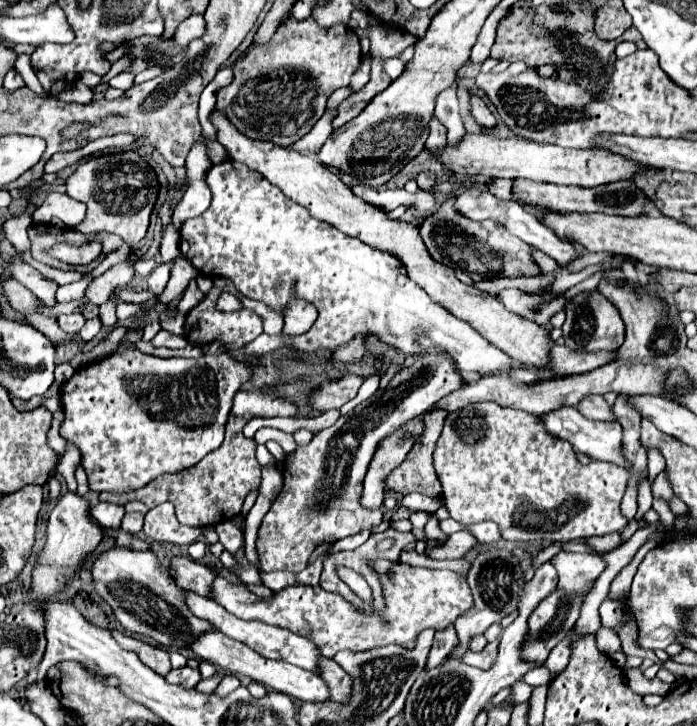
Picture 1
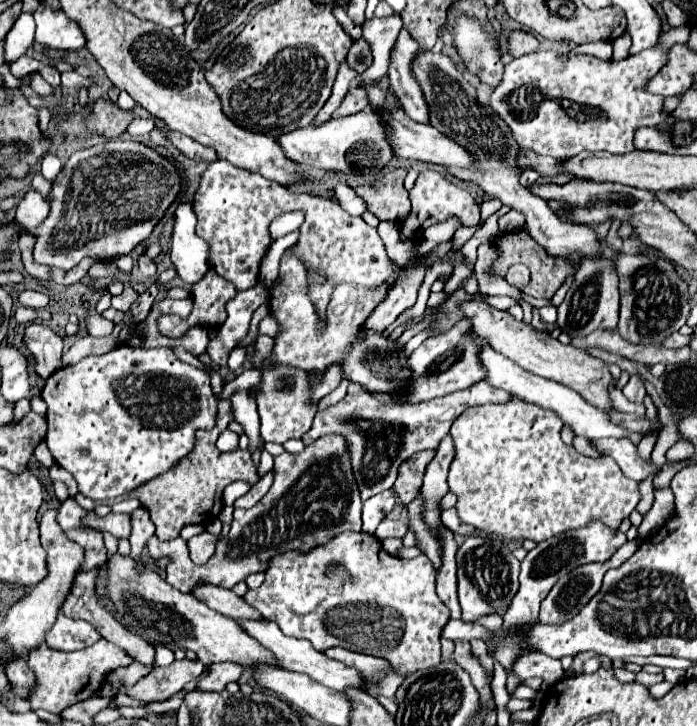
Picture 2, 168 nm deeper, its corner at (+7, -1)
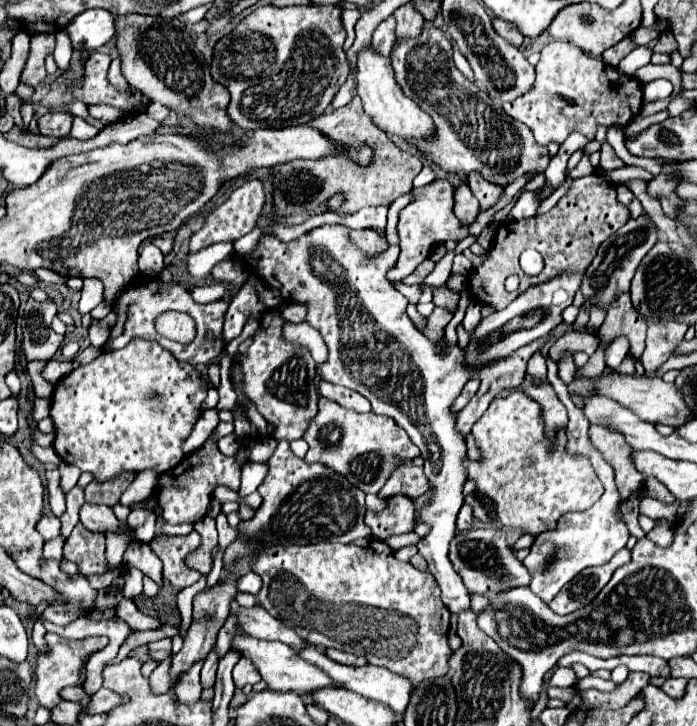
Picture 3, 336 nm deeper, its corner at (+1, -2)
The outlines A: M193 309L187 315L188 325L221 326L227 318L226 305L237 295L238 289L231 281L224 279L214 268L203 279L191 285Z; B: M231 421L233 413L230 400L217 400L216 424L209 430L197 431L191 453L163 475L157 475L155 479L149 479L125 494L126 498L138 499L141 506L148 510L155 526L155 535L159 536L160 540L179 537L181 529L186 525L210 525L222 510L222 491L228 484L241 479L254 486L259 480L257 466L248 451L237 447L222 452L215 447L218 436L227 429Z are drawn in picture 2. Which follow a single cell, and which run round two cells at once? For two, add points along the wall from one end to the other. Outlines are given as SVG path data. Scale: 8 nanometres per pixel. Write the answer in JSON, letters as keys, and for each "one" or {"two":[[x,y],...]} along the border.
{"A":"one","B":"one"}

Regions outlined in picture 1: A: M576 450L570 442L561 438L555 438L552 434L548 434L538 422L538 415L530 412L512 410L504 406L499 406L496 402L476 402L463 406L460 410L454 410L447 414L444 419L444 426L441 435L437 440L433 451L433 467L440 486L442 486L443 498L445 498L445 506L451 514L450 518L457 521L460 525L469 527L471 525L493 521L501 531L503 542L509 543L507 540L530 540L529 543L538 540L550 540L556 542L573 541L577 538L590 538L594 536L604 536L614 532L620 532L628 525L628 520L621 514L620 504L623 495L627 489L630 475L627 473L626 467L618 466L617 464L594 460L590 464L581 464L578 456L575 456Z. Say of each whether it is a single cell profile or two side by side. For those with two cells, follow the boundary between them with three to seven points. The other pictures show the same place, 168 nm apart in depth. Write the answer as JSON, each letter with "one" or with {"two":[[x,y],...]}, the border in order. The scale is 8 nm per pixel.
{"A":"one"}

